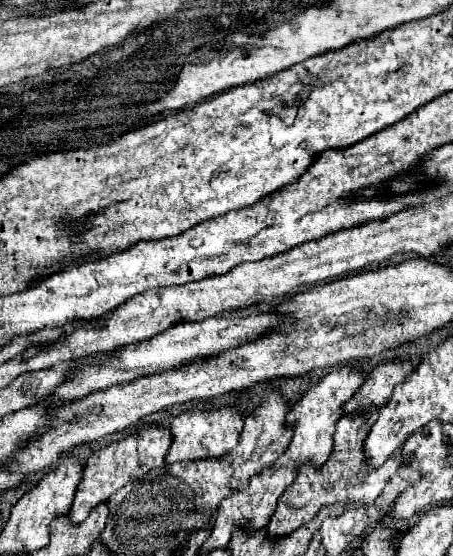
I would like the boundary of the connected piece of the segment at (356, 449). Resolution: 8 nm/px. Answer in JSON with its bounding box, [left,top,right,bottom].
[267,414,401,538]

